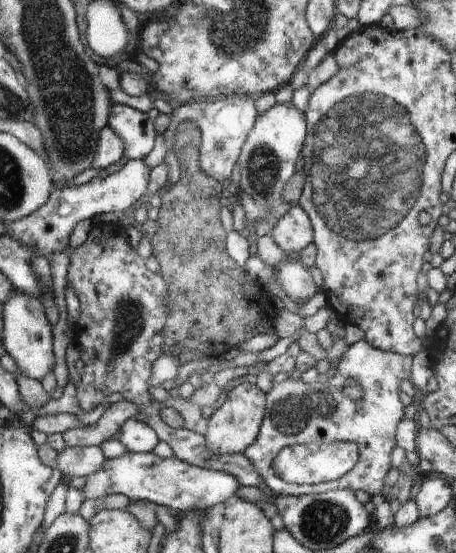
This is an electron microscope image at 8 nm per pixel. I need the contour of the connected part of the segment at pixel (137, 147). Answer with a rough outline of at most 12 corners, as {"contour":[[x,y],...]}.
{"contour":[[113,104],[108,125],[124,156],[144,159],[156,132],[149,114]]}

